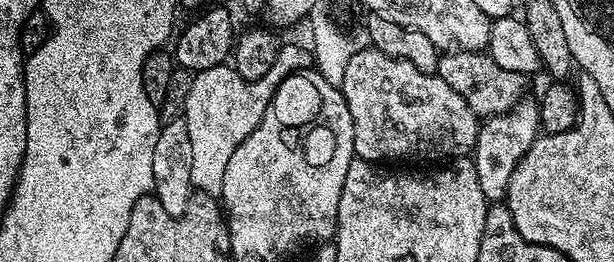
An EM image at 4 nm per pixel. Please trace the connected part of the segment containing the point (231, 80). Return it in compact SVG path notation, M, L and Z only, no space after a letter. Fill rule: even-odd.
M284 46L278 61L260 79L242 79L231 65L194 72L192 88L181 114L187 124L189 141L193 144L192 188L204 187L208 196L222 196L225 165L229 165L229 157L233 157L237 145L241 145L241 141L257 129L261 117L265 117L279 82L294 72L310 68L312 63L310 50Z

